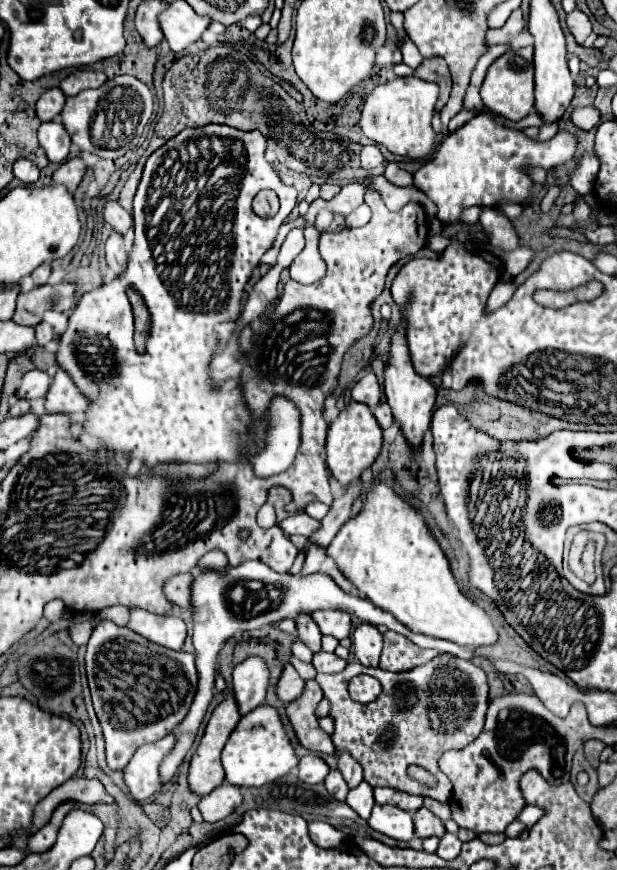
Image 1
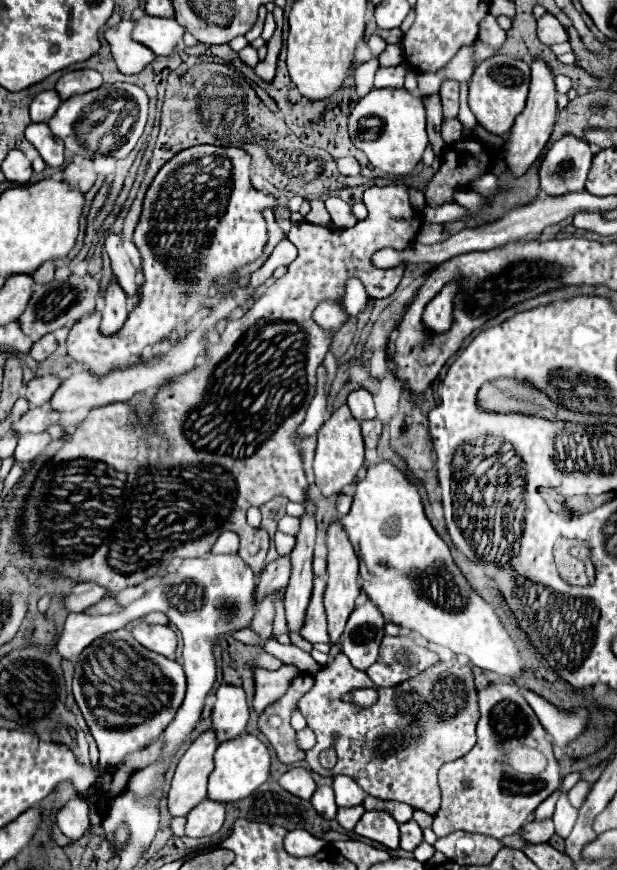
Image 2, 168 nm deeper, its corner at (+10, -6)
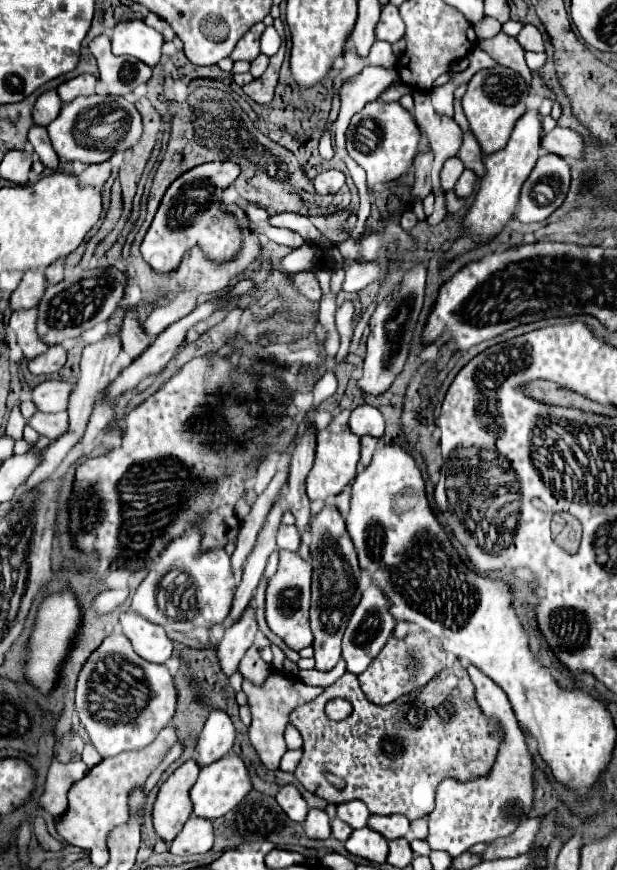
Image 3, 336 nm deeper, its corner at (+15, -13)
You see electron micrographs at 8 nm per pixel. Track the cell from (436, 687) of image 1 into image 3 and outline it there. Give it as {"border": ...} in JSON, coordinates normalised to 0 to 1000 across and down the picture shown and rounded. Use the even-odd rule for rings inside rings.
{"border":[[[750,767],[718,769],[708,778],[702,778],[689,790],[676,792],[666,801],[656,801],[653,806],[647,803],[630,813],[611,813],[598,808],[582,790],[579,778],[562,771],[536,790],[530,790],[514,803],[481,813],[472,822],[472,833],[481,836],[481,840],[491,847],[491,870],[485,882],[478,884],[478,893],[501,911],[540,925],[585,918],[605,937],[650,934],[663,944],[682,941],[702,932],[708,902],[721,893],[754,900],[793,891],[815,849],[812,833],[806,831],[806,826],[783,822],[783,817],[776,815],[770,806],[770,790],[757,776],[757,769]],[[540,801],[556,801],[569,806],[572,820],[562,826],[536,829],[527,822],[527,808],[536,806]],[[527,889],[540,889],[559,895],[562,905],[556,909],[546,909],[533,898],[517,898],[517,891]]]}

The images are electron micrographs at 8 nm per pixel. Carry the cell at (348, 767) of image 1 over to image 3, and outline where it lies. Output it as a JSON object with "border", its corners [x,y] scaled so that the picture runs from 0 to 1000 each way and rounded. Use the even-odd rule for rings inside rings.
{"border":[[[566,921],[559,925],[546,925],[546,939],[559,944],[569,953],[598,951],[598,930],[585,921]]]}

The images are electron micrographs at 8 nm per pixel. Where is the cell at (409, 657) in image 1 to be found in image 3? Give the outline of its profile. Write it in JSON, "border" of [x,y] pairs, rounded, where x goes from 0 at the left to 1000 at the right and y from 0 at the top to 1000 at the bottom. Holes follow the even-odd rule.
{"border":[[[666,728],[653,734],[634,732],[627,741],[614,748],[614,753],[605,757],[605,762],[585,776],[579,776],[579,780],[592,801],[601,808],[630,810],[643,806],[650,799],[660,799],[669,792],[692,787],[715,769],[721,769],[721,757],[724,751],[712,746],[712,741],[705,741],[689,728]]]}

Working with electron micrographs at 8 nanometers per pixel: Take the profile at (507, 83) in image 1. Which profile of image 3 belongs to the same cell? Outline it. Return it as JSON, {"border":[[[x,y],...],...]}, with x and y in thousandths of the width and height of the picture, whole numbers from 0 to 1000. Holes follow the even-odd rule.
{"border":[[[806,75],[796,79],[780,79],[767,86],[767,91],[760,93],[757,107],[750,109],[750,128],[770,160],[776,162],[783,178],[809,174],[822,167],[838,137],[851,130],[854,105],[857,100],[848,93],[848,89],[822,77]]]}

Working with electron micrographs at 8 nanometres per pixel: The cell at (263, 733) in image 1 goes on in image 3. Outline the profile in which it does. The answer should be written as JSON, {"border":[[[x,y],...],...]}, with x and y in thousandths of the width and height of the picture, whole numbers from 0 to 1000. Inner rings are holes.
{"border":[[[368,868],[365,872],[355,872],[352,877],[342,877],[339,882],[326,884],[319,900],[310,907],[310,921],[313,921],[313,937],[326,941],[352,941],[361,939],[368,932],[384,928],[391,918],[407,909],[407,898],[397,877],[381,868]]]}

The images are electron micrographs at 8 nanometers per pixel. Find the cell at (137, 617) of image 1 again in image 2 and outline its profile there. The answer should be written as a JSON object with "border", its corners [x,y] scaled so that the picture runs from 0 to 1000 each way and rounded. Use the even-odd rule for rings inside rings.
{"border":[[[230,717],[224,722],[214,724],[214,731],[240,747],[246,749],[256,749],[269,756],[279,756],[282,754],[282,747],[285,747],[285,729],[276,720],[263,720],[263,717],[253,717],[253,720],[240,720],[240,717]]]}

